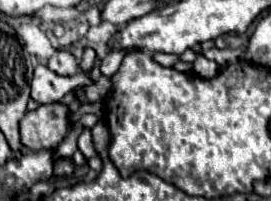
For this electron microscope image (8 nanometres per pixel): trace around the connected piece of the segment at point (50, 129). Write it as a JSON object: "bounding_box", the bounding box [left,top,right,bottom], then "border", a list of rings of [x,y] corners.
{"bounding_box":[20,102,70,152],"border":[[[62,102],[38,106],[20,122],[22,144],[34,152],[56,148],[70,128],[70,110]]]}

